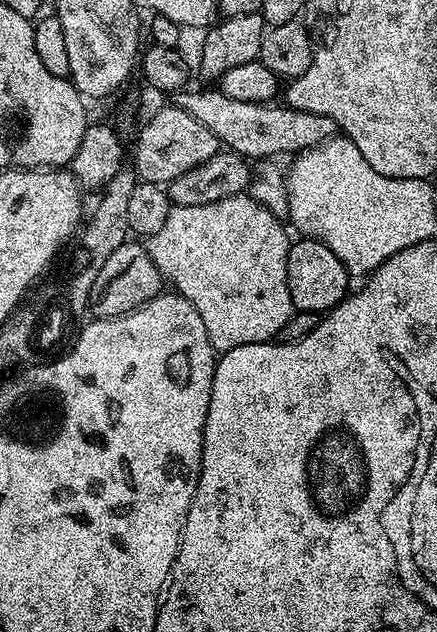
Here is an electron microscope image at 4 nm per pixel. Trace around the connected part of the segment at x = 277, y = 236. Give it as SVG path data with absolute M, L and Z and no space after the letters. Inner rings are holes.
M242 193L235 194L234 196L226 196L222 200L214 200L212 204L172 206L166 216L166 221L162 224L162 228L158 228L158 232L147 235L146 249L150 260L154 260L161 279L167 285L169 282L172 285L169 287L175 293L181 294L186 301L194 304L198 316L202 316L202 324L206 324L206 336L210 336L210 344L213 351L223 352L230 348L238 348L242 344L258 344L259 342L273 341L279 335L280 329L292 319L294 307L290 300L290 288L288 287L288 277L286 276L290 237L288 238L287 232L284 231L284 226L285 223L281 219L274 217L263 204L256 202L247 193Z

